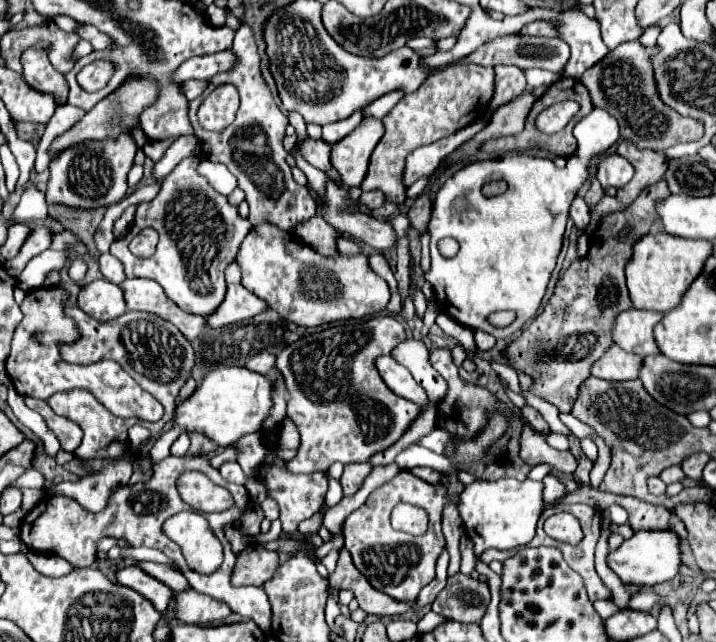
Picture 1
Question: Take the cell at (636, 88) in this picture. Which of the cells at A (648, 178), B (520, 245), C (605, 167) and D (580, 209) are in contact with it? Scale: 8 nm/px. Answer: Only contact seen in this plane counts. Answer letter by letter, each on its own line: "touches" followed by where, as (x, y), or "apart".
A: touches (641, 149)
B: touches (612, 117)
C: apart
D: apart

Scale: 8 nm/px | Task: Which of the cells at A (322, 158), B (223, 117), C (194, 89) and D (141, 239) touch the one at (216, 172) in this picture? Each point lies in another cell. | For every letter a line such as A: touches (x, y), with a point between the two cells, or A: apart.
A: apart
B: apart
C: apart
D: apart

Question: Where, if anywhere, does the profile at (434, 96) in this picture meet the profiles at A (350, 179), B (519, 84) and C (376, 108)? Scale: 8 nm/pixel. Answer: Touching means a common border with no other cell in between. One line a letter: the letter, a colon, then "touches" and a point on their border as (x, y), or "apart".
A: touches (372, 151)
B: touches (494, 87)
C: touches (393, 105)

